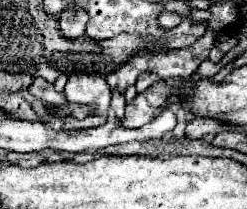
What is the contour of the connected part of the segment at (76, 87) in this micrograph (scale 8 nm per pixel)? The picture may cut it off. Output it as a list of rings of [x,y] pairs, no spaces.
[[[71,75],[67,79],[63,95],[67,97],[69,103],[95,107],[93,113],[87,115],[85,119],[75,119],[73,115],[67,115],[63,127],[81,129],[81,127],[99,127],[107,123],[111,87],[101,75]]]

